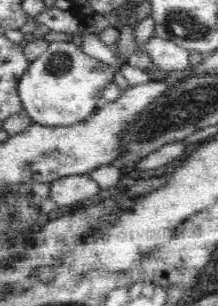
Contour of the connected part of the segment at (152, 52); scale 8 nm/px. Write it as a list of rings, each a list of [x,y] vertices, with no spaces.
[[[153,36],[145,43],[143,49],[152,58],[154,66],[162,71],[188,69],[188,65],[190,65],[188,62],[189,51],[176,45],[173,41]]]

